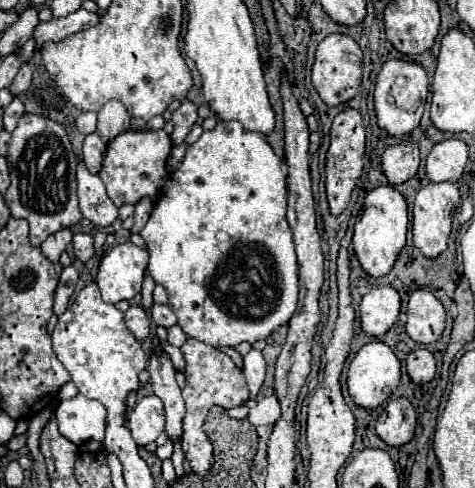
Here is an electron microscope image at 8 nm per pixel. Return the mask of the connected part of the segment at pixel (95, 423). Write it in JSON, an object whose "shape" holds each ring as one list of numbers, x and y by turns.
{"shape":[[81,393,73,399,61,401,55,411,61,435,75,445,83,445,91,439,103,441,105,415,107,411,99,401,91,401]]}

